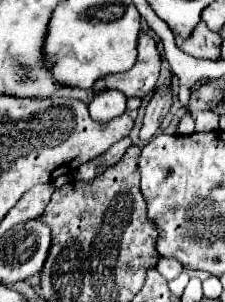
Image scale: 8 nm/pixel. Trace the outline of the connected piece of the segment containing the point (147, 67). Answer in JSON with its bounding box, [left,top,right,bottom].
[93,35,161,99]

